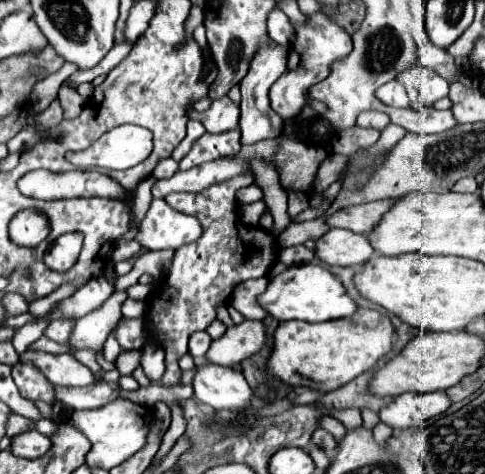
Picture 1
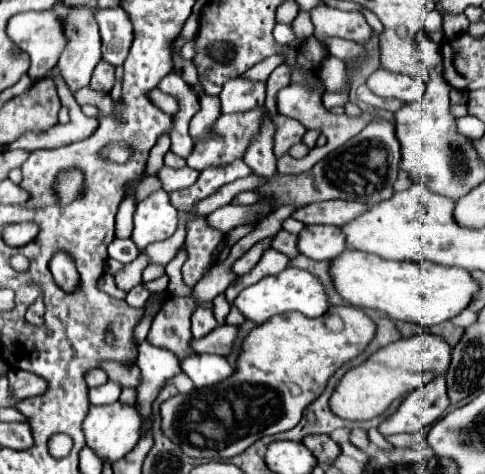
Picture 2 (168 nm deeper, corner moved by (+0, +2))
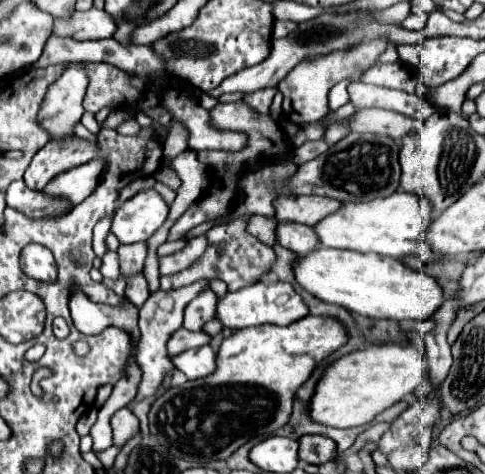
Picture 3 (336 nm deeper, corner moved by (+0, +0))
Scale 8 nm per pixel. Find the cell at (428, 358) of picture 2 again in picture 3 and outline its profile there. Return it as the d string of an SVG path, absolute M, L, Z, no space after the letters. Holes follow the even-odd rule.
M367 345L361 351L349 353L341 359L337 359L333 365L325 369L325 375L317 383L315 397L311 399L311 417L317 423L329 425L329 427L339 427L339 429L349 429L349 427L359 427L365 423L371 423L381 411L389 409L403 397L415 393L415 389L421 385L421 379L425 375L425 357L423 353L417 351L415 345Z

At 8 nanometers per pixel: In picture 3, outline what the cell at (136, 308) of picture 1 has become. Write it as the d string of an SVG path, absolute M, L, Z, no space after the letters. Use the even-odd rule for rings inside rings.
M139 273L131 279L127 279L127 289L125 289L125 295L127 299L135 305L135 307L141 307L147 299L149 299L149 289L147 289L147 281L145 277Z

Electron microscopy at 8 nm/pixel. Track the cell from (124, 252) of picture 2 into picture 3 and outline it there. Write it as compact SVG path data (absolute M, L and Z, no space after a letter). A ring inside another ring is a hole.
M109 251L105 257L103 257L103 265L101 265L101 273L103 277L119 277L119 255Z

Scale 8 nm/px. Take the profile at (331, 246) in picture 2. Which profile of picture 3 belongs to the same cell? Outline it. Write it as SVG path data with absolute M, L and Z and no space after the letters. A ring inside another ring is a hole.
M279 223L277 243L295 251L297 255L307 255L321 245L319 235L315 235L315 229L301 223Z

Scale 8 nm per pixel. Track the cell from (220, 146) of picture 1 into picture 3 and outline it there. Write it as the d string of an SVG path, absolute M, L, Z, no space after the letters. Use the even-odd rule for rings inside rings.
M265 89L265 91L257 91L257 93L251 93L251 95L245 95L243 103L249 105L251 109L255 109L255 113L259 113L259 115L269 115L269 107L271 107L275 91L277 89Z

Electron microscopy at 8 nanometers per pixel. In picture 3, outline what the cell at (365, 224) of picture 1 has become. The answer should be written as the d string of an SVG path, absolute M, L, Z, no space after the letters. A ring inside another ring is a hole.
M283 197L275 201L279 221L295 221L303 225L315 225L327 215L339 211L339 201L327 197Z

